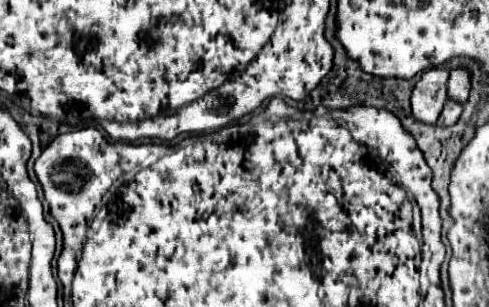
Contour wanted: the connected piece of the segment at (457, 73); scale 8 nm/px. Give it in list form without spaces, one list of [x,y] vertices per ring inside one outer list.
[[[451,69],[447,91],[451,99],[465,103],[471,91],[471,73],[467,69]]]

